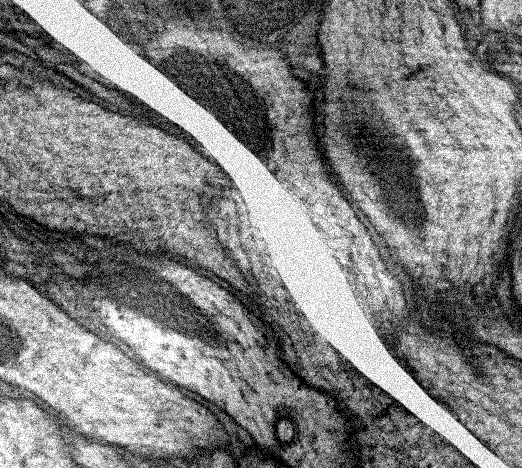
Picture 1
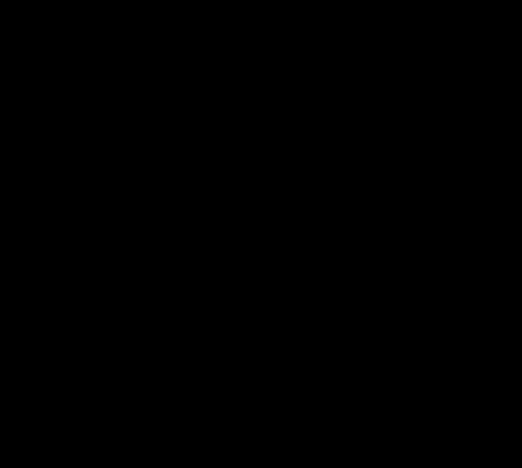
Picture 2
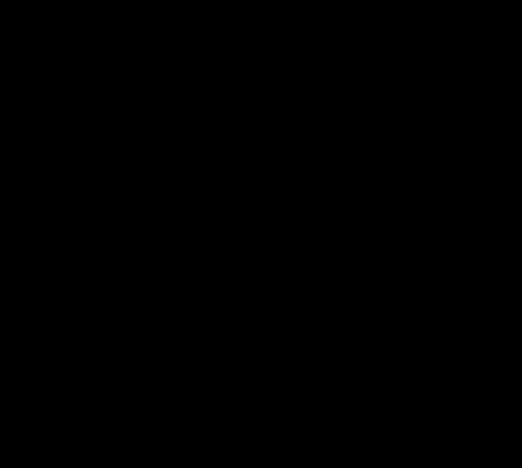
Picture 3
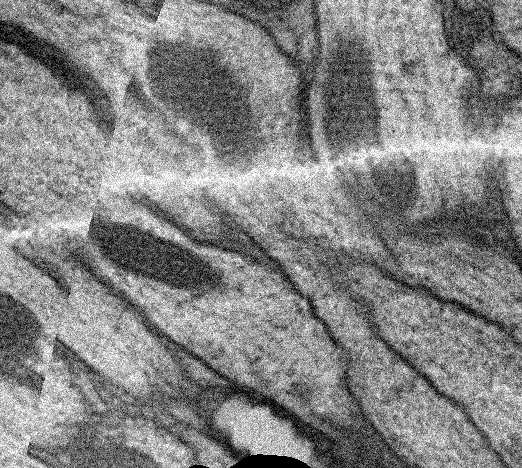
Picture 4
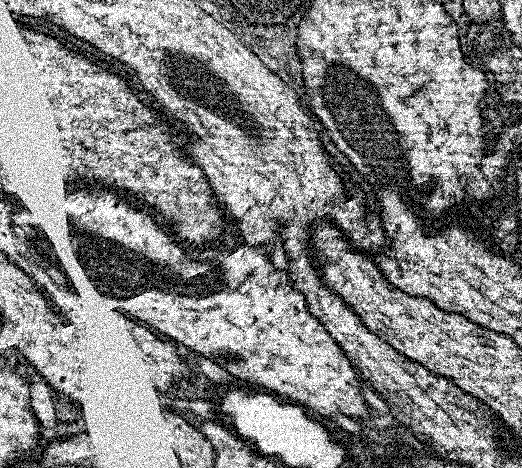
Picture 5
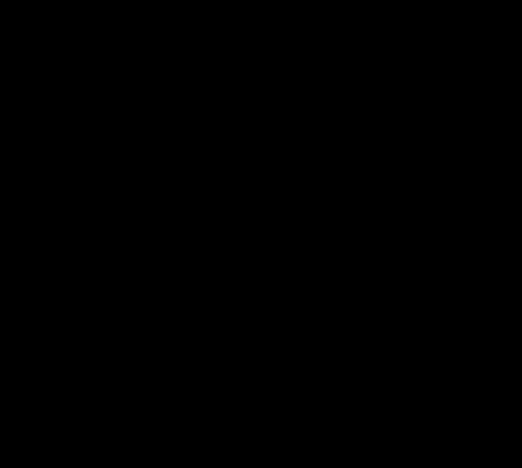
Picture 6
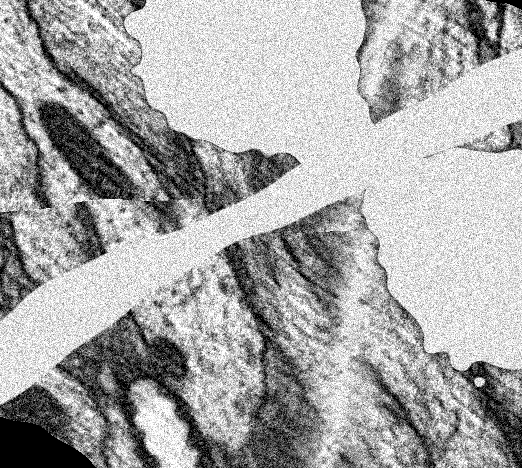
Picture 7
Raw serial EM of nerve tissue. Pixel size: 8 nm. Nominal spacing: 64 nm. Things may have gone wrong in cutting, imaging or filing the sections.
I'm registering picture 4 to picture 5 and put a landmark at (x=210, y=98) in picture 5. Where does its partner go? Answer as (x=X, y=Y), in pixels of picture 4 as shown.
(x=197, y=97)

